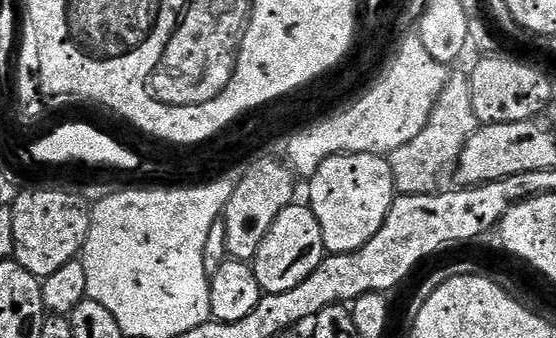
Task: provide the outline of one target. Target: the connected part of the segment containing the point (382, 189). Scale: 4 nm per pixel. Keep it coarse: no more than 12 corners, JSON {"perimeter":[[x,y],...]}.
{"perimeter":[[326,158],[307,184],[325,253],[366,246],[398,192],[389,161]]}

